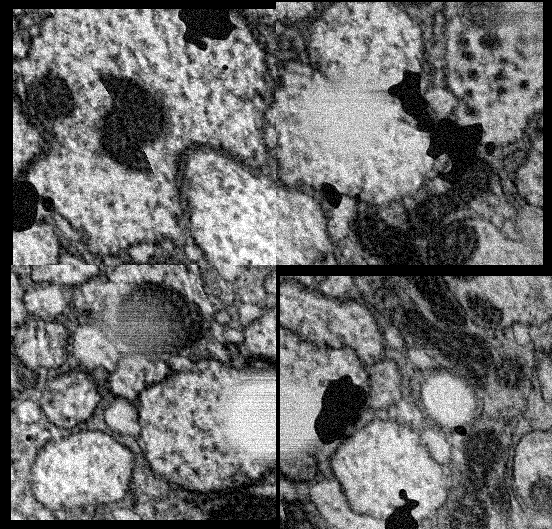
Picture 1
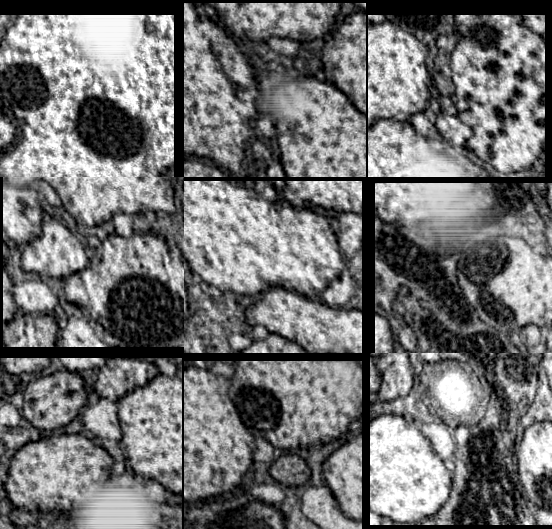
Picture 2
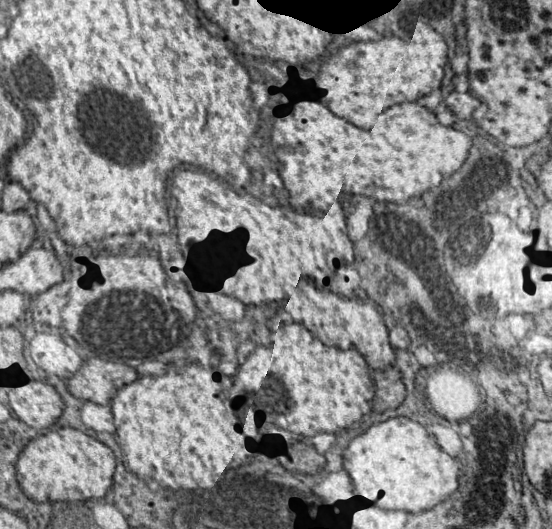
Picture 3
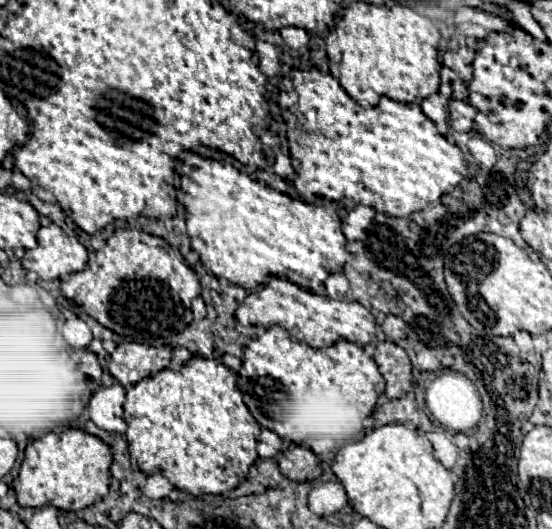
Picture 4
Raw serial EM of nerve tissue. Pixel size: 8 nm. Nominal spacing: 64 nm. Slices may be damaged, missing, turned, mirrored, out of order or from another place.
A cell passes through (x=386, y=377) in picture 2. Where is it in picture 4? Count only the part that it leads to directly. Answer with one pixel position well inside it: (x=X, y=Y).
(x=395, y=364)

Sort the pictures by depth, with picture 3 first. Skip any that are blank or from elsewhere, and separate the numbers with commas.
3, 1, 2, 4

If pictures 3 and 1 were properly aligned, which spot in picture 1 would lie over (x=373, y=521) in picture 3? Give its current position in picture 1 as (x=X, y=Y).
(x=362, y=528)

